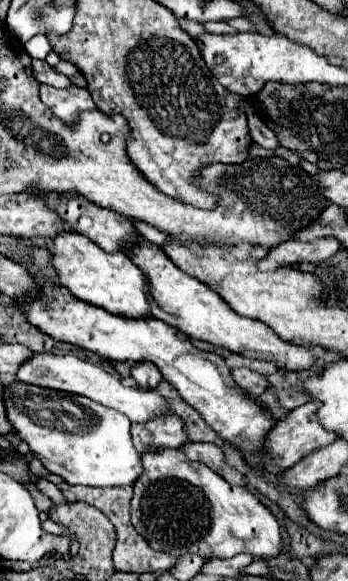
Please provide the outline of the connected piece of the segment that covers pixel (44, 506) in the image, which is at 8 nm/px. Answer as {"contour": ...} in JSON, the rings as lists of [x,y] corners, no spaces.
{"contour":[[[32,482],[23,483],[23,486],[30,492],[32,495],[35,505],[39,512],[47,512],[50,507],[52,507],[53,502],[48,499],[45,495],[42,495],[36,485]]]}

